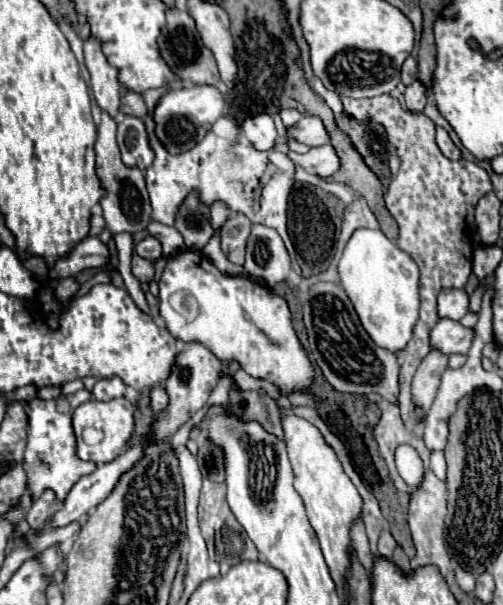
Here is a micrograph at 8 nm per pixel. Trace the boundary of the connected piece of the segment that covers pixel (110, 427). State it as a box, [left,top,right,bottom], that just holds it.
[72,397,136,465]

